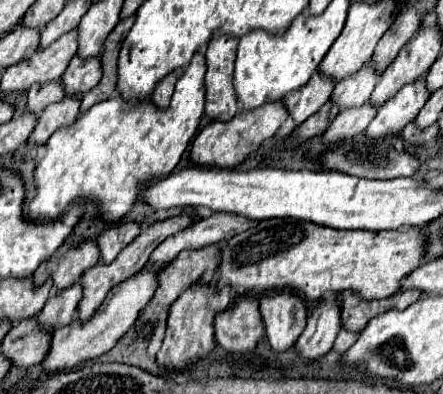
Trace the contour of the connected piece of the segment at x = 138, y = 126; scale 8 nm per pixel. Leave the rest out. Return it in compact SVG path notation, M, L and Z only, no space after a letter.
M199 52L193 56L189 68L175 84L175 94L167 110L159 110L153 102L137 102L127 104L121 96L111 96L103 102L93 104L87 112L83 112L71 126L59 128L45 144L45 154L35 170L35 184L37 184L37 196L29 204L31 220L37 218L49 218L55 220L57 216L65 214L69 206L77 200L93 200L97 202L101 216L105 222L117 222L121 220L137 200L141 186L149 182L151 178L163 178L173 172L173 168L179 164L183 152L187 150L191 138L195 136L201 116L203 116L203 74L207 72L205 56Z

